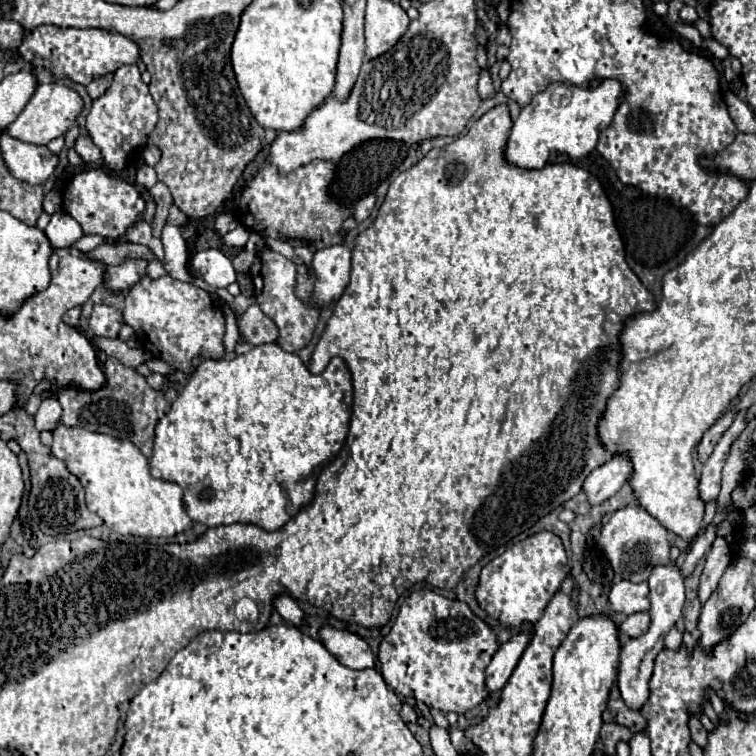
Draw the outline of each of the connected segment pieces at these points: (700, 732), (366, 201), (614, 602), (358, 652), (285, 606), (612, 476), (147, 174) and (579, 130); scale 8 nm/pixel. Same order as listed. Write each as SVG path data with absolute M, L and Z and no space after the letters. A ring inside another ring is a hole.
M690 714L690 736L700 748L706 746L706 728L702 726L700 718L694 716L694 714Z
M374 196L362 198L362 200L356 204L356 208L354 208L354 218L356 218L356 222L366 220L368 214L370 214L370 210L374 208L374 204L376 204L376 198L374 198Z
M620 580L610 586L608 604L612 612L620 612L626 616L636 614L636 612L646 612L650 608L648 584L646 582L634 584L630 580Z
M322 626L318 630L318 636L328 648L328 652L338 658L340 664L356 670L376 666L376 658L370 646L360 636L346 630L338 630L334 626Z
M278 594L278 598L274 598L274 608L286 622L290 622L294 626L302 624L304 612L300 610L300 606L288 594Z
M614 456L610 462L604 462L594 470L586 480L582 490L586 492L586 498L592 506L602 504L610 496L614 496L622 484L628 482L632 474L632 464L624 456Z
M144 164L144 166L138 168L138 172L136 172L136 184L144 186L144 188L152 188L156 182L158 182L158 178L156 178L156 172L154 172L152 166Z
M612 78L602 80L596 88L582 88L570 82L550 84L546 90L538 92L514 120L506 144L506 160L514 166L534 170L542 168L550 154L566 154L570 158L588 156L596 148L600 132L610 126L622 96L622 84Z

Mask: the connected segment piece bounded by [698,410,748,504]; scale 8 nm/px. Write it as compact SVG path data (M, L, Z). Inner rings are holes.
M740 410L738 418L734 418L734 426L730 426L730 430L726 430L726 434L722 434L718 444L714 446L714 452L706 460L706 464L702 468L702 474L700 474L700 486L698 486L698 496L702 498L704 504L716 500L716 496L720 492L720 478L722 478L720 472L722 472L722 466L724 466L728 454L730 454L730 446L744 432L746 424L748 424L746 410Z

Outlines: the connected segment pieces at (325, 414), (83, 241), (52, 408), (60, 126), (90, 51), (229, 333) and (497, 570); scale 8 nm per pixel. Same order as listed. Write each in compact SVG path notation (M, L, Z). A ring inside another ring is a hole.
M260 344L260 346L254 346L248 354L240 354L234 358L204 360L196 368L196 372L190 376L188 384L180 390L178 398L170 406L170 412L162 420L158 420L156 438L154 438L154 454L150 458L150 474L160 480L176 482L178 486L184 488L184 508L186 508L186 514L194 522L202 522L210 528L242 522L242 524L256 524L272 532L272 530L282 528L290 520L290 516L294 516L302 506L314 500L314 486L320 472L330 462L334 462L334 458L344 446L348 426L350 426L350 416L352 416L352 376L346 362L338 356L330 360L330 364L326 366L322 374L312 374L296 354L284 352L278 344Z
M92 234L92 236L82 236L82 238L74 244L74 248L82 250L82 252L90 252L90 250L94 250L94 248L98 248L100 244L106 244L106 242L110 242L110 238L104 238L104 236Z
M54 396L50 398L44 398L38 412L36 412L36 428L42 432L42 430L54 430L56 424L58 424L58 418L62 414L62 408L58 404L58 400Z
M50 82L50 84L40 84L36 88L36 94L32 96L32 100L26 104L26 108L22 110L22 114L6 128L6 132L22 142L30 142L30 144L48 144L50 140L66 134L66 130L76 122L78 114L82 112L84 102L78 96L76 90L58 84L58 82Z
M38 26L24 36L20 54L26 62L36 68L50 70L56 78L72 78L80 84L90 84L92 80L116 72L122 64L136 64L140 58L138 44L124 34L110 34L108 30L78 30L78 28L58 28L58 26Z
M224 306L224 316L226 316L226 336L224 336L224 346L228 352L234 350L234 346L238 344L238 338L240 338L240 332L238 332L238 326L236 326L236 316L234 312Z
M542 530L516 542L506 552L490 560L480 572L474 596L480 608L484 608L486 614L496 618L504 628L516 628L524 622L536 624L550 598L560 590L568 572L570 566L562 540L554 532Z

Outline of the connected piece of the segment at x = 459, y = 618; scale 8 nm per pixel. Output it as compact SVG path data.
M432 590L412 592L392 624L392 630L380 640L378 668L386 684L406 696L438 708L444 714L454 710L464 714L488 698L484 690L484 670L498 650L496 638L486 622L482 622L468 604L448 600Z

